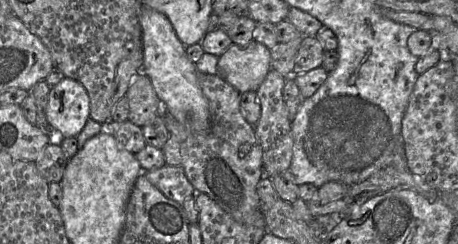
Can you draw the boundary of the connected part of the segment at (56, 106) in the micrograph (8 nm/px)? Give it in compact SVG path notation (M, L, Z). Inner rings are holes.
M63 78L50 89L46 117L55 139L77 137L90 118L90 99L78 82Z

